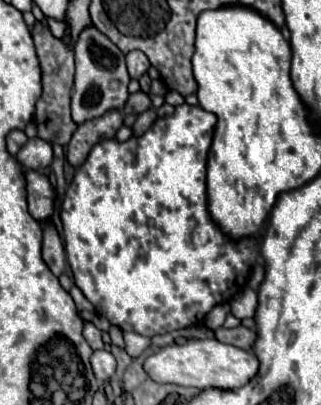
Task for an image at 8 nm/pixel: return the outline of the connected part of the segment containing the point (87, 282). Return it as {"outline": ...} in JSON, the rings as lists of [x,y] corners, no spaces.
{"outline":[[[181,104],[175,108],[171,116],[157,118],[153,126],[141,136],[135,138],[131,136],[127,142],[117,142],[117,140],[103,140],[95,144],[95,148],[89,152],[85,164],[77,170],[71,186],[65,192],[65,198],[61,202],[61,222],[63,222],[63,236],[65,236],[65,254],[71,264],[71,270],[75,274],[75,284],[77,288],[85,294],[85,298],[95,306],[97,314],[105,316],[111,324],[119,326],[123,332],[137,332],[143,336],[157,336],[165,332],[173,332],[179,328],[187,326],[197,326],[203,324],[207,312],[223,302],[229,302],[247,282],[247,276],[257,262],[259,256],[259,242],[257,240],[241,240],[241,246],[231,242],[219,226],[211,220],[207,212],[207,194],[205,194],[205,168],[207,168],[207,152],[211,146],[213,138],[213,128],[215,128],[217,116],[213,112],[203,110],[201,106],[189,106]]]}

